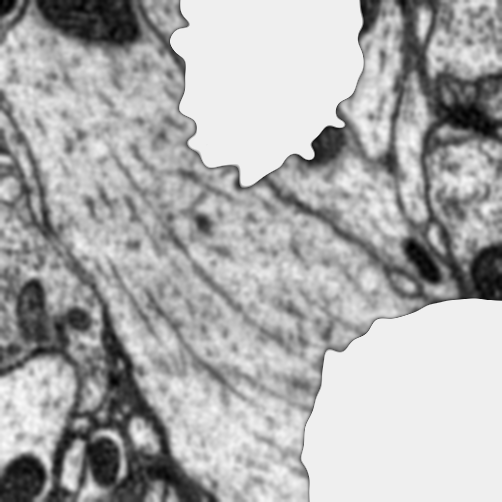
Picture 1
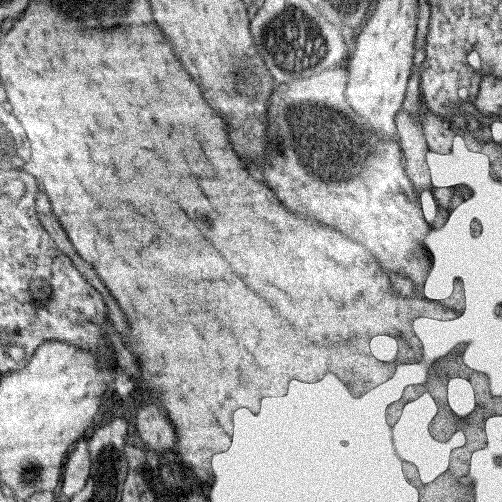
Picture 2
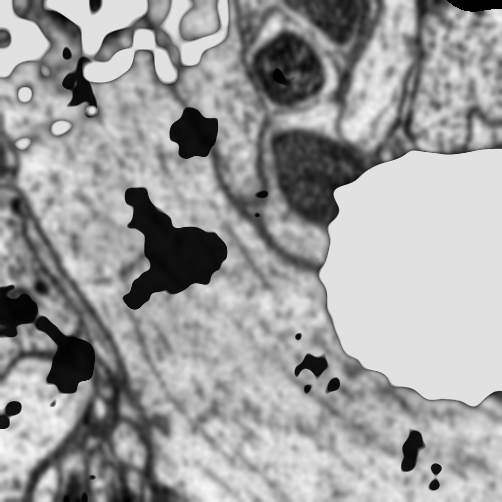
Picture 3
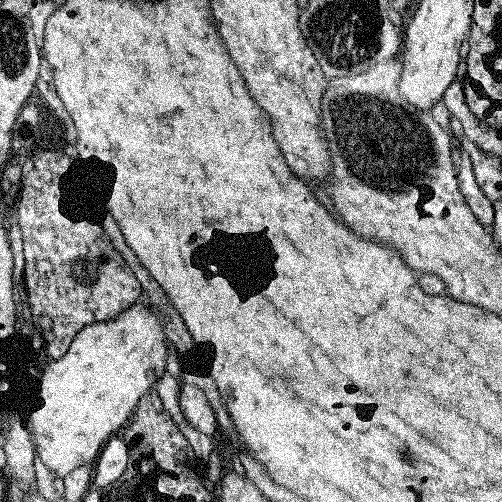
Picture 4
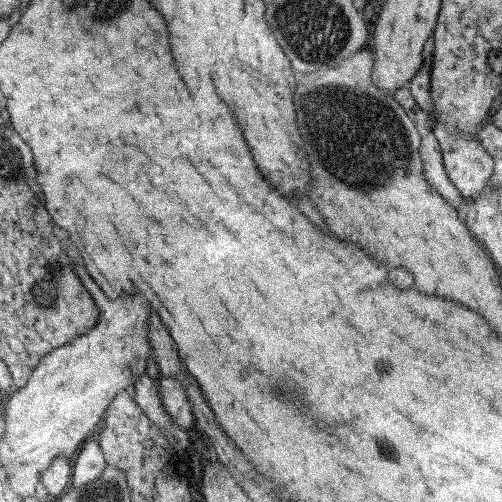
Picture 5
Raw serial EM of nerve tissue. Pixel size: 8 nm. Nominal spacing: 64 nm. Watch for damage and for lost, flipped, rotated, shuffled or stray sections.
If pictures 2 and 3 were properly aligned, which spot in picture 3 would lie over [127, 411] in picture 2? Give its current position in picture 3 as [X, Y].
[97, 430]

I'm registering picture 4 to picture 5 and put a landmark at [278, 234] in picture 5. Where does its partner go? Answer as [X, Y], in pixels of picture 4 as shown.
[308, 239]

